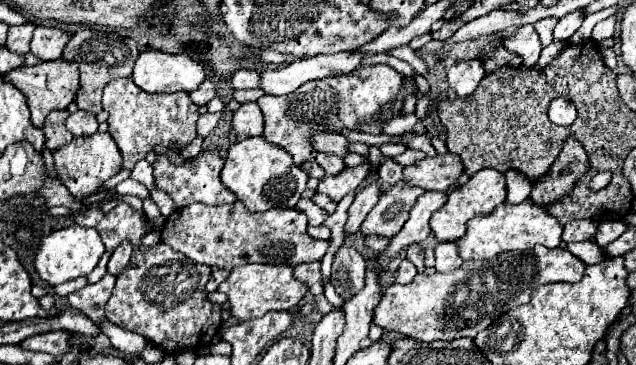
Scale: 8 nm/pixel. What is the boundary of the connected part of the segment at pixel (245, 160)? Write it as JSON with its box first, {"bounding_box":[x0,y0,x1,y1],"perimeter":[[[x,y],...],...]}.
{"bounding_box":[222,136,306,212],"perimeter":[[[262,136],[238,140],[228,148],[222,168],[222,184],[232,190],[250,212],[264,212],[268,208],[294,208],[306,188],[306,172],[292,162],[292,156],[276,144],[268,144]]]}

